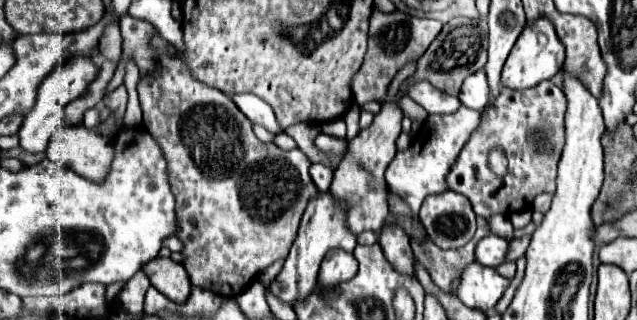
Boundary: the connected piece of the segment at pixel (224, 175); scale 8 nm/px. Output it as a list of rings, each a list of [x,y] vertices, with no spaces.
[[[160,33],[152,37],[150,45],[160,53],[160,59],[152,75],[140,77],[138,95],[144,111],[144,125],[152,131],[152,137],[160,143],[168,159],[170,185],[178,205],[176,237],[184,245],[182,265],[194,287],[214,291],[222,297],[236,297],[262,269],[276,259],[286,259],[308,201],[320,193],[308,173],[312,163],[298,149],[282,151],[274,143],[258,141],[252,133],[250,121],[234,101],[222,91],[194,79],[190,67],[186,67],[180,55],[170,51],[170,43]]]

